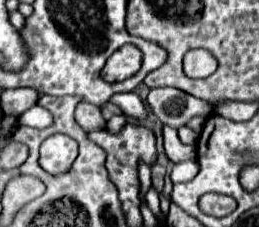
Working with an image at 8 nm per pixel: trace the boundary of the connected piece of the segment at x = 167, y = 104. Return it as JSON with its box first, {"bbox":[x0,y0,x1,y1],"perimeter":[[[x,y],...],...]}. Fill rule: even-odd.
{"bbox":[148,88,210,128],"perimeter":[[[154,88],[148,94],[148,106],[158,116],[162,124],[172,128],[184,126],[190,118],[202,114],[202,110],[210,110],[210,106],[194,98],[178,88]]]}

